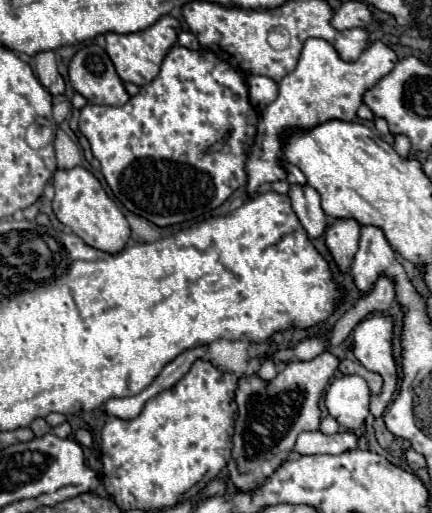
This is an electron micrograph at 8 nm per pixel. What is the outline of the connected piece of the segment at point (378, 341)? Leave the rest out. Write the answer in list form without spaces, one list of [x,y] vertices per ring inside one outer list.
[[[372,315],[372,317],[366,317],[362,319],[356,329],[354,329],[354,335],[352,335],[352,353],[354,357],[368,369],[368,371],[374,371],[378,375],[382,375],[384,379],[384,385],[382,385],[382,391],[380,395],[372,395],[370,399],[370,413],[374,417],[380,417],[388,403],[392,401],[392,395],[396,391],[396,363],[392,359],[392,349],[390,349],[390,337],[392,337],[392,319],[384,315]]]

